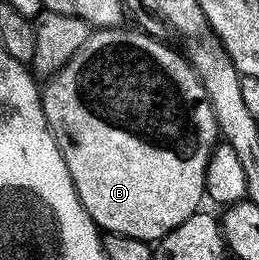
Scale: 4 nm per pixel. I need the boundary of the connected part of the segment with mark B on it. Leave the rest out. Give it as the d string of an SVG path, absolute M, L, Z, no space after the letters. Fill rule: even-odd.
M98 29L89 32L88 38L78 51L67 63L51 74L48 81L43 82L40 95L40 110L44 113L44 118L48 124L48 130L52 133L54 143L66 163L66 171L70 171L70 179L74 183L74 191L82 203L82 207L92 217L92 222L96 228L104 233L117 233L118 235L130 235L134 239L142 239L149 243L155 243L160 238L174 231L190 215L194 215L201 208L200 200L205 200L204 192L204 172L208 166L208 160L212 150L218 144L220 132L218 123L214 119L214 111L210 107L210 99L202 87L196 72L189 67L188 60L179 52L176 53L168 45L163 45L160 41L155 41L148 33L139 33L136 29Z

